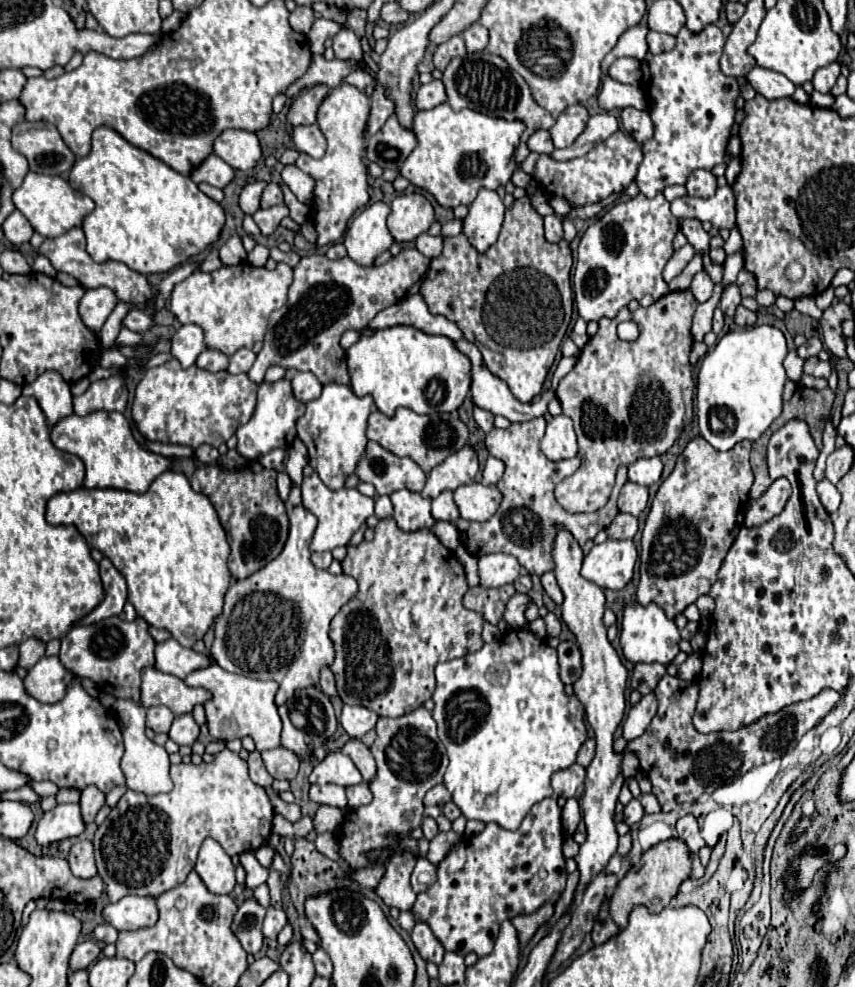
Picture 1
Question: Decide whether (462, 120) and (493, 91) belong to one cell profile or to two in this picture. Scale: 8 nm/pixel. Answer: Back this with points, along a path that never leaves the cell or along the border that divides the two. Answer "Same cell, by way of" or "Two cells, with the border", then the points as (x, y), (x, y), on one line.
Two cells, with the border (447, 102), (456, 112), (469, 108), (485, 115), (523, 122), (525, 131), (521, 135), (519, 147), (515, 152), (515, 161), (518, 166)

